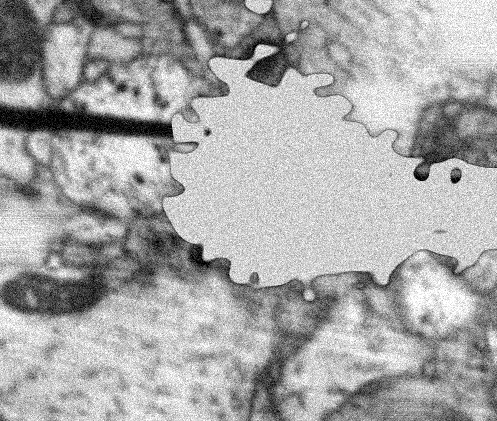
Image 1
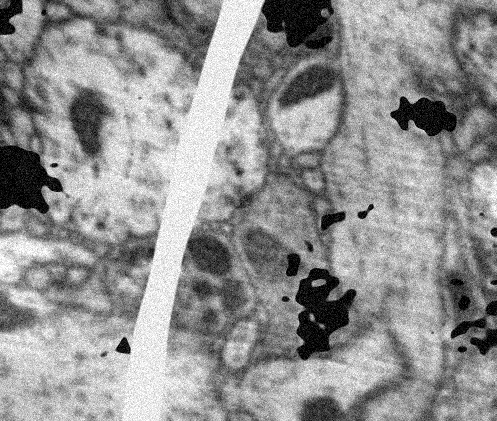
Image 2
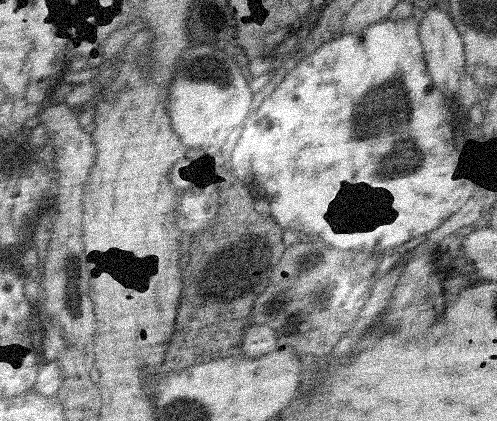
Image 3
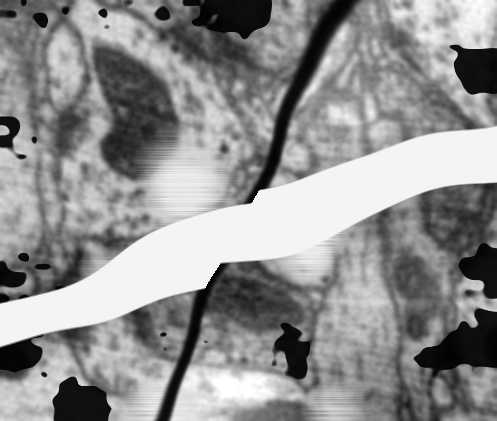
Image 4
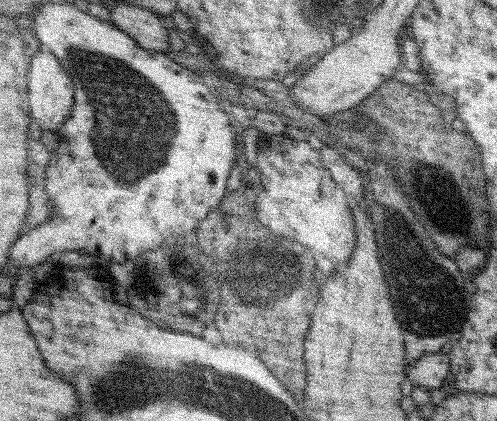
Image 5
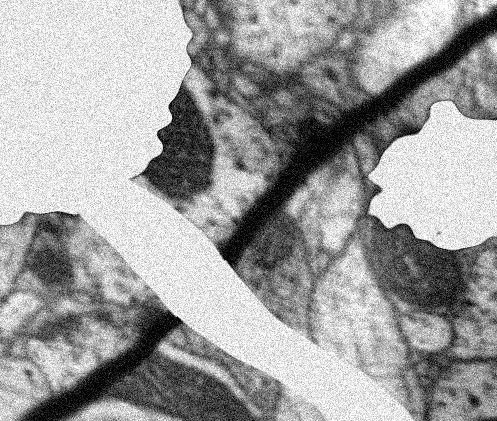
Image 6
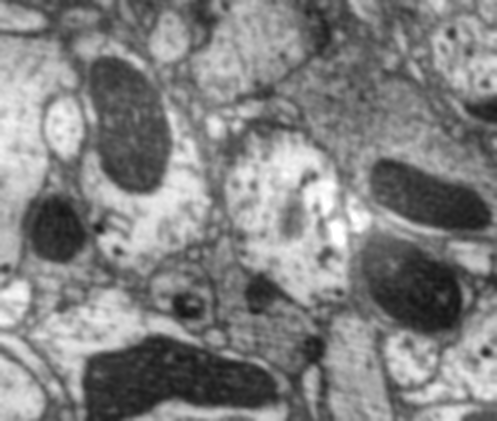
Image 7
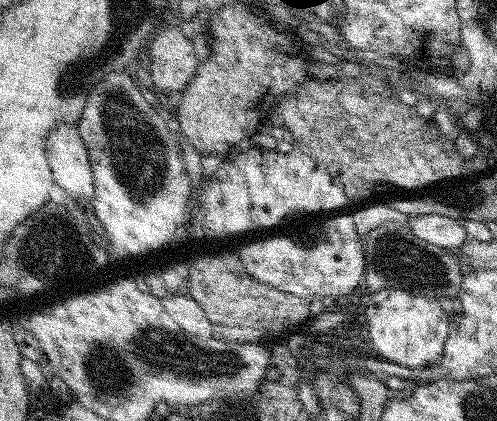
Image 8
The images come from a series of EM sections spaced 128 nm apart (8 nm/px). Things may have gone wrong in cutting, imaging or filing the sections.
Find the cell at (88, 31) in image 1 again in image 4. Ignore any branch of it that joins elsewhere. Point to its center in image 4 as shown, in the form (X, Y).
(68, 70)

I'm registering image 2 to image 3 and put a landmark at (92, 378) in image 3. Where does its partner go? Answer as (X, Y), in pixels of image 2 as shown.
(447, 391)

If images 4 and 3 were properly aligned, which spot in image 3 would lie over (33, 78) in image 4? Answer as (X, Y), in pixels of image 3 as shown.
(481, 92)

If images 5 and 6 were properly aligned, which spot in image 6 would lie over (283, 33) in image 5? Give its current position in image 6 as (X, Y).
(298, 2)

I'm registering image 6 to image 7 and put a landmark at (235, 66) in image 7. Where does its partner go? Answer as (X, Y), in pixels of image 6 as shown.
(259, 58)

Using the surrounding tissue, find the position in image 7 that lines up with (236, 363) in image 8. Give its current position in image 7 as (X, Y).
(250, 379)

